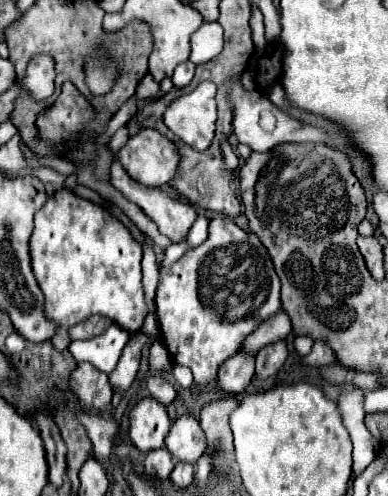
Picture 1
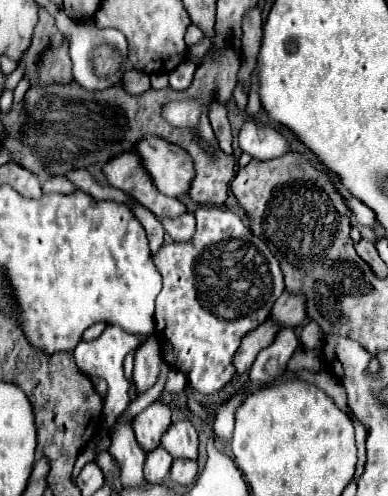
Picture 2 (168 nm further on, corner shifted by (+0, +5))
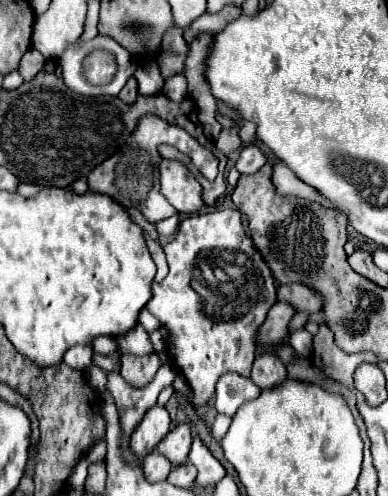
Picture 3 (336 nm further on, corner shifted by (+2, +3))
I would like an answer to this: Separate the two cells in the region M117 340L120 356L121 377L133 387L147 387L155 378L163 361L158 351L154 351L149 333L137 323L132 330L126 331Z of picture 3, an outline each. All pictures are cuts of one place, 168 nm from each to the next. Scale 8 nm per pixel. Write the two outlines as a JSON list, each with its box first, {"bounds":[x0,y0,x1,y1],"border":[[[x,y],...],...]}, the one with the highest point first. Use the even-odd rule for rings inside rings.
[{"bounds":[114,323,154,356],"border":[[[139,323],[132,330],[114,339],[117,340],[117,351],[121,355],[146,356],[154,352],[149,333]]]},{"bounds":[120,351,164,387],"border":[[[158,351],[146,356],[121,355],[120,360],[121,377],[133,387],[147,387],[164,364]]]}]

